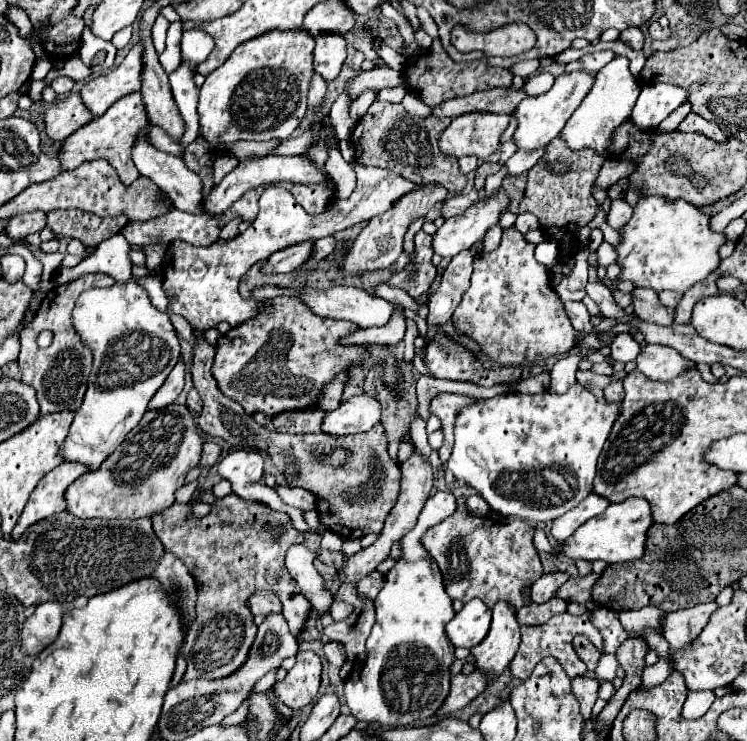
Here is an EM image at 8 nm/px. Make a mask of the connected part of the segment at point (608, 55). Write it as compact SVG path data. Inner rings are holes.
M598 51L598 53L588 53L582 55L578 61L572 61L566 65L566 71L578 71L578 69L588 69L590 73L598 73L606 63L614 59L612 51Z

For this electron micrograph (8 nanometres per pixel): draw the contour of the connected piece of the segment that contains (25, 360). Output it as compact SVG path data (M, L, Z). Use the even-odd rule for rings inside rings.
M84 275L72 283L58 285L46 293L34 319L22 329L22 333L20 333L22 349L20 349L20 357L18 357L20 373L22 373L22 381L36 389L36 397L38 397L42 415L80 409L84 393L86 393L86 381L88 381L88 375L92 369L92 353L82 343L78 331L72 325L72 309L82 291L88 291L94 287L110 287L114 283L116 281L108 275ZM44 329L54 333L52 345L48 349L40 349L36 343L38 333Z

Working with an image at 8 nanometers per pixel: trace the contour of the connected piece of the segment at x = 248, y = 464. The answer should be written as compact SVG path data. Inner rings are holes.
M230 451L222 461L218 463L218 475L232 485L232 493L236 493L242 499L250 501L260 501L270 506L272 509L287 513L294 528L304 533L318 533L319 531L311 528L303 519L300 509L285 504L278 494L268 486L261 486L260 475L262 475L264 459L260 453L254 451Z

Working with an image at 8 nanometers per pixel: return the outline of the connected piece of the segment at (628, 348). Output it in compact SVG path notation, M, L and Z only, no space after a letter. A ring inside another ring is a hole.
M628 333L616 335L616 339L612 341L610 349L612 349L612 357L616 361L622 361L622 363L634 361L638 357L638 353L640 353L640 345Z

